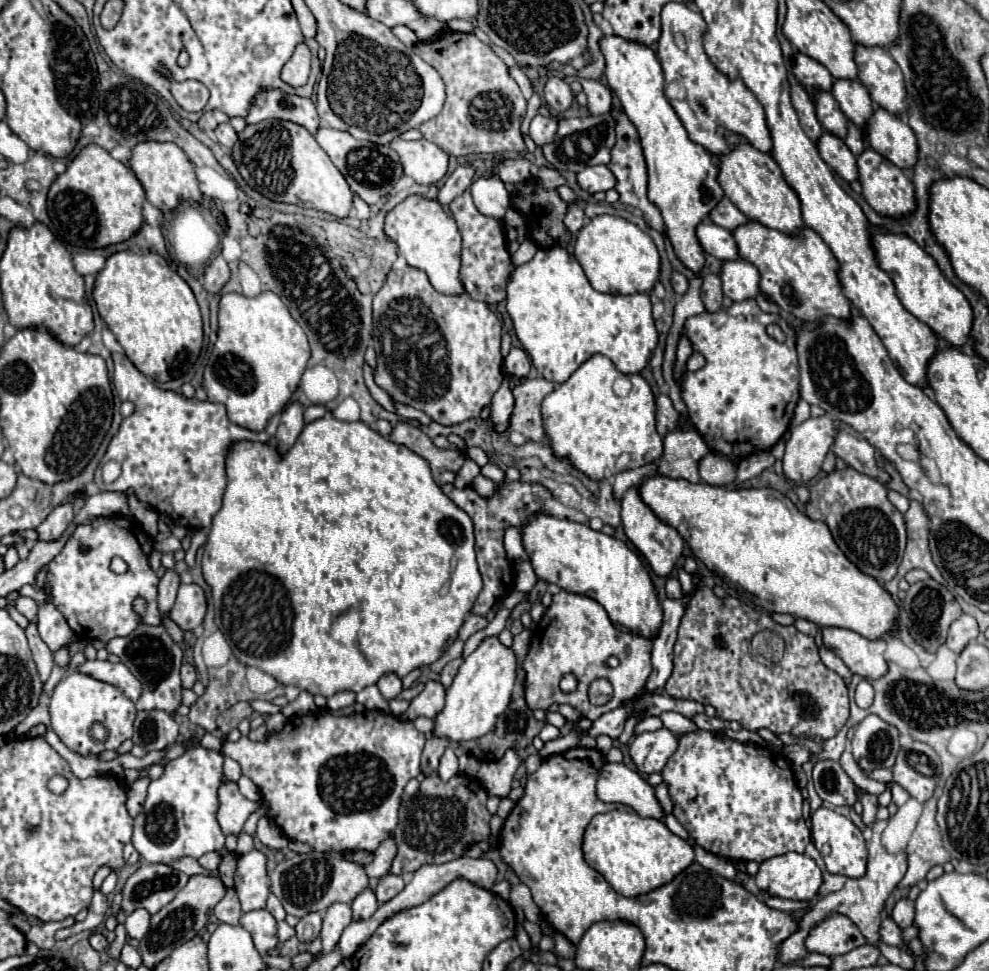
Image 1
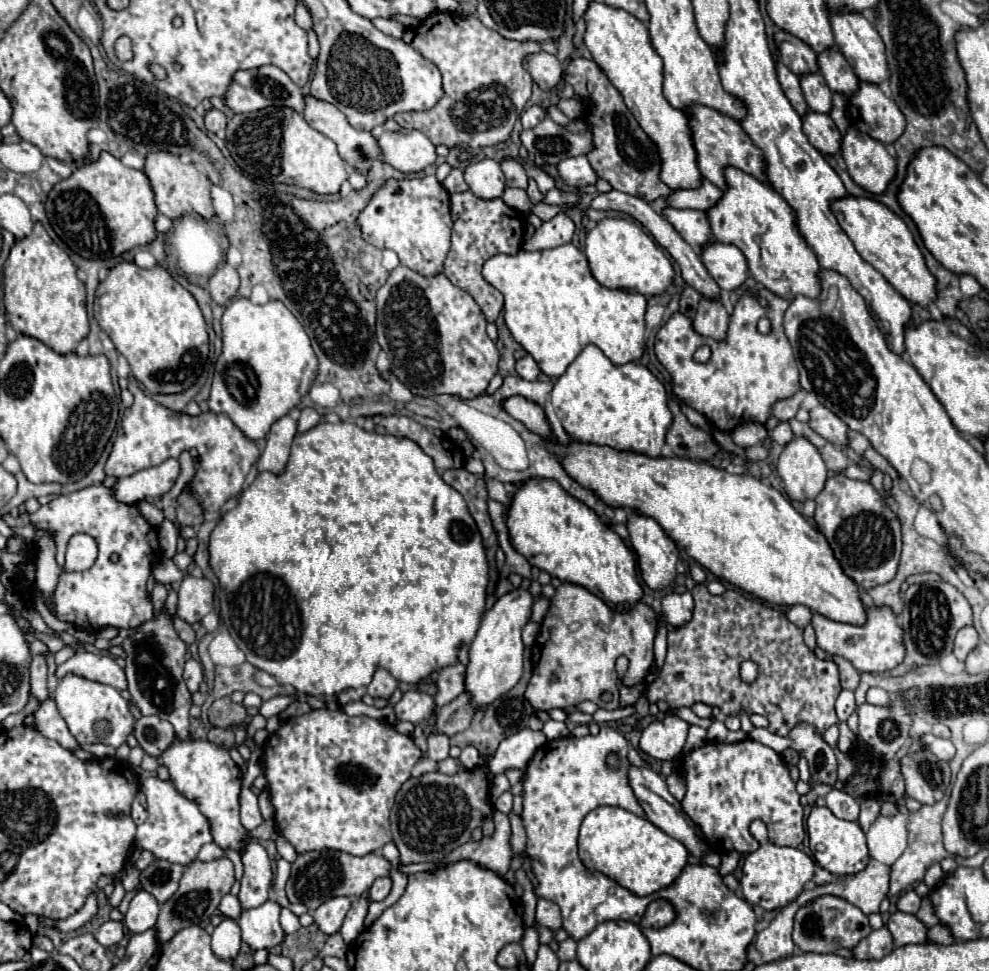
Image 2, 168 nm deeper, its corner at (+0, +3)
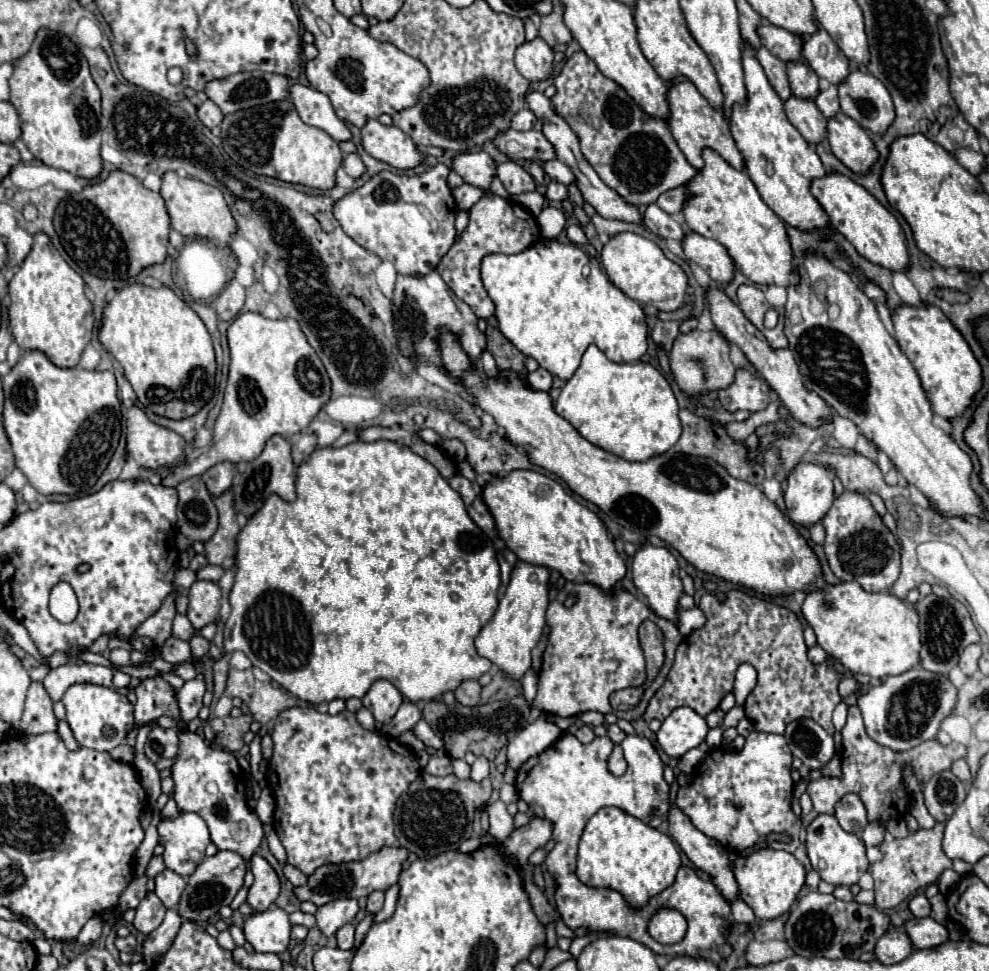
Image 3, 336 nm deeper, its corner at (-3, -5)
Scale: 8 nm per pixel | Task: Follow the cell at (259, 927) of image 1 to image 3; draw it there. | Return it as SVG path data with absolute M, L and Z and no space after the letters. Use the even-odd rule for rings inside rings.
M281 908L253 914L247 918L243 932L247 942L255 948L255 952L281 954L287 950L291 940L289 914Z

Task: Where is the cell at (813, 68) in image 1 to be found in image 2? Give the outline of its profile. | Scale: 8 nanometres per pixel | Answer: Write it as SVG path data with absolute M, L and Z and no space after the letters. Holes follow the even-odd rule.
M778 30L774 40L780 48L780 62L784 62L796 76L818 72L818 56L808 44L784 30Z

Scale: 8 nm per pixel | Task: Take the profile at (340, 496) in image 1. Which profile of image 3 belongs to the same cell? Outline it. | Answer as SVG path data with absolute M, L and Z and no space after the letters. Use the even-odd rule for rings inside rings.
M357 440L357 442L351 442L351 444L341 446L341 448L317 448L317 450L307 458L307 462L297 468L297 482L295 482L295 484L297 484L297 498L295 498L295 502L285 502L285 500L281 500L277 494L269 496L269 498L265 500L263 508L261 508L253 518L247 520L245 528L243 528L243 530L239 532L239 536L237 536L237 556L235 556L235 560L237 560L237 574L235 574L235 584L233 584L231 594L229 594L231 614L229 614L227 622L225 622L225 646L223 646L223 652L227 652L227 654L229 654L229 652L235 652L235 650L245 652L245 654L249 656L249 660L253 662L253 666L257 666L257 668L261 668L265 674L269 674L271 680L279 682L285 690L289 690L289 692L295 694L297 698L301 698L301 700L305 700L305 702L309 702L309 704L315 704L315 706L325 704L325 702L331 702L331 700L335 700L335 698L343 698L343 700L349 700L349 698L353 698L353 696L355 696L355 698L363 698L365 692L371 688L371 684L373 684L375 680L381 680L381 678L389 680L389 682L391 682L405 698L409 698L411 702L419 702L419 700L423 700L423 702L441 700L441 696L443 696L445 692L455 692L461 682L465 682L465 680L479 680L485 672L491 670L491 666L493 666L491 660L485 660L483 656L479 656L473 642L475 642L475 638L477 638L477 634L481 632L481 628L493 618L493 614L495 614L495 610L497 610L497 596L499 596L501 578L499 578L499 564L497 564L497 558L495 558L495 546L493 546L491 538L469 518L461 496L447 484L447 480L437 472L437 468L435 468L433 464L429 464L425 458L417 456L417 454L411 452L409 448L399 446L399 444L395 444L395 442L389 442L389 440L377 440L377 442L361 442L361 440Z

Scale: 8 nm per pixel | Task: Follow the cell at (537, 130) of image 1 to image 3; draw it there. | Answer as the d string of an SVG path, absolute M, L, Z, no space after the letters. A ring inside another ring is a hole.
M523 108L521 112L517 112L511 120L511 128L513 130L531 130L533 128L533 122L535 122L535 116L529 108Z

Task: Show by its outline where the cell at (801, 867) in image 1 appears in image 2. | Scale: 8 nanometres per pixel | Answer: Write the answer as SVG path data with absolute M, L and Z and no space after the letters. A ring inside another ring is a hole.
M764 842L756 852L748 854L744 860L744 876L740 880L744 898L764 910L774 910L786 906L790 900L796 900L804 890L804 884L814 878L816 864L814 860L798 848L782 848L770 842Z

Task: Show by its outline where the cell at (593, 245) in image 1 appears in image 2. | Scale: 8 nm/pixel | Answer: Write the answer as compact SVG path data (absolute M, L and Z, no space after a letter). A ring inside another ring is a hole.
M604 218L588 234L584 242L584 254L588 258L592 276L606 288L634 290L638 294L662 294L674 276L670 260L650 234L646 234L634 222L624 218Z

